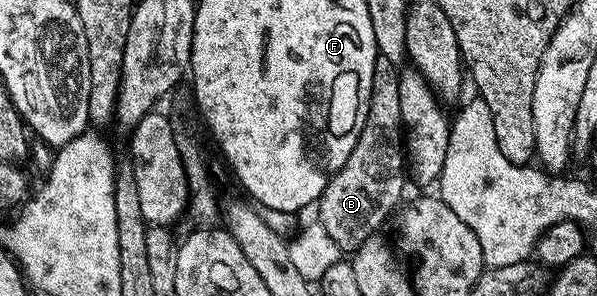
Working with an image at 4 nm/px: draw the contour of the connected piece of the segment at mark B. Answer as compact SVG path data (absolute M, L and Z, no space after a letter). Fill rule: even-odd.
M376 54L373 65L373 85L369 93L369 113L365 117L365 125L361 129L361 137L357 137L357 145L353 145L353 153L341 165L341 169L325 185L323 195L317 201L319 215L317 222L337 241L344 253L359 250L365 240L372 238L375 231L400 206L399 198L403 195L403 175L405 179L405 132L401 117L401 85L399 84L400 68L389 57Z

